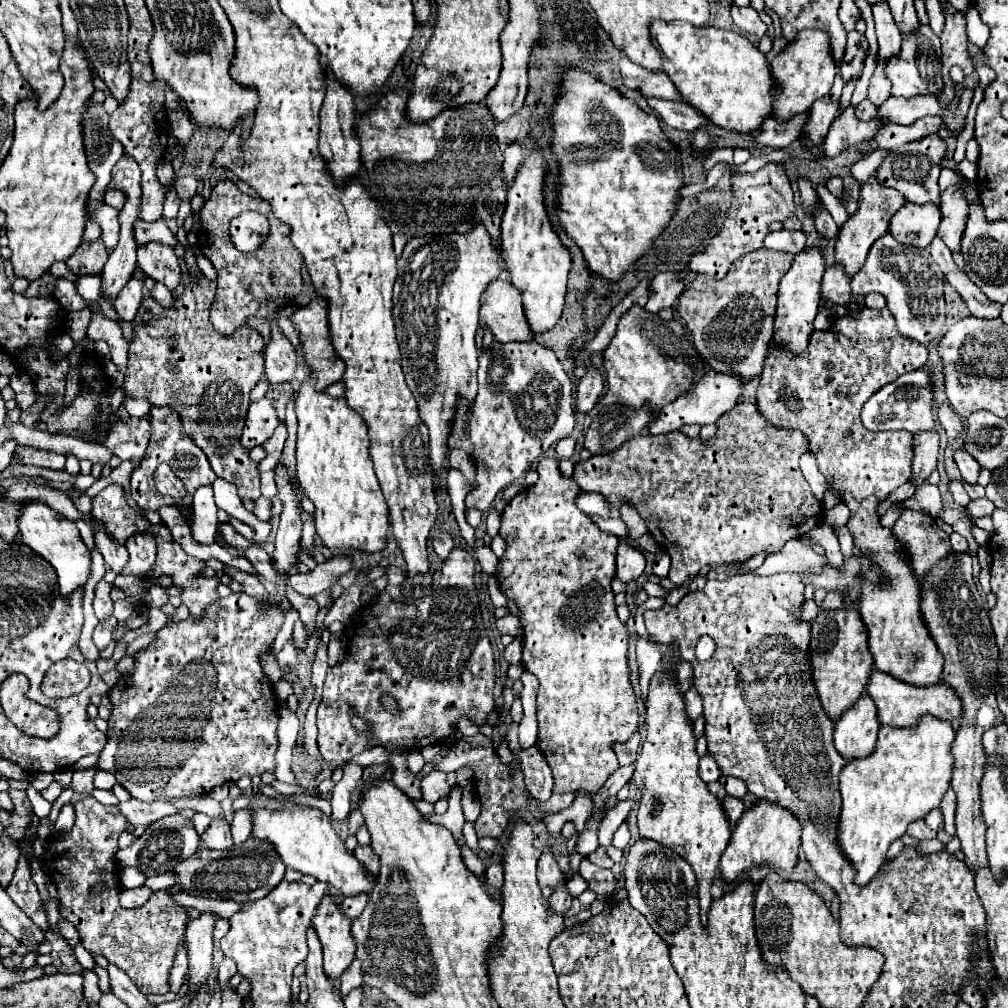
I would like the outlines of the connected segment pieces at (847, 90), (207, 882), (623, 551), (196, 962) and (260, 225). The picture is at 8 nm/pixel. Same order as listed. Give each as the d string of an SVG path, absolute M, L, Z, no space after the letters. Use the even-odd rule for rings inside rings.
M853 78L850 82L848 82L847 85L843 88L842 95L841 95L841 107L839 109L839 113L837 114L837 117L840 117L843 111L850 105L851 97L853 94L853 91L855 89L855 85L857 83L856 78Z
M249 837L243 845L233 845L225 851L211 851L201 847L193 857L189 857L189 861L181 861L173 871L177 873L177 883L189 895L247 903L265 897L273 887L277 887L277 883L283 879L285 863L269 841Z
M629 543L617 547L617 579L623 583L637 581L645 571L645 555Z
M201 913L187 925L187 955L189 955L189 991L187 995L197 995L203 983L209 979L213 969L213 925L219 917L215 913Z
M241 213L231 223L233 245L241 251L253 251L265 241L267 219L261 213Z

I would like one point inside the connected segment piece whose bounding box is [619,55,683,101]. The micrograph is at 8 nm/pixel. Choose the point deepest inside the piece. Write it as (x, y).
(651, 84)

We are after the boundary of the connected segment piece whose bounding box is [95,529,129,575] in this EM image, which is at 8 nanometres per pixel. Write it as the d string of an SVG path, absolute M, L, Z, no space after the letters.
M97 529L97 533L95 533L95 545L101 551L101 555L103 555L105 563L109 565L109 569L113 569L117 575L129 563L127 549L123 545L119 545L117 541L113 541L107 533L101 533L101 529Z

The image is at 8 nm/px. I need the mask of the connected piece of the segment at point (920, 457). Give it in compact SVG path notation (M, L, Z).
M937 433L915 435L915 461L911 481L921 481L931 475L931 471L937 467L937 451L939 451Z

